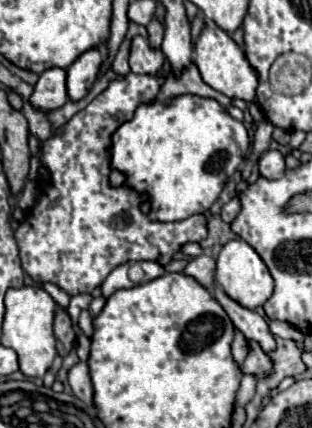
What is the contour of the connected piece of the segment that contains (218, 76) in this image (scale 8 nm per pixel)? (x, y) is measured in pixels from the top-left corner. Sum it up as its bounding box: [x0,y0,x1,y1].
[194,23,258,103]

